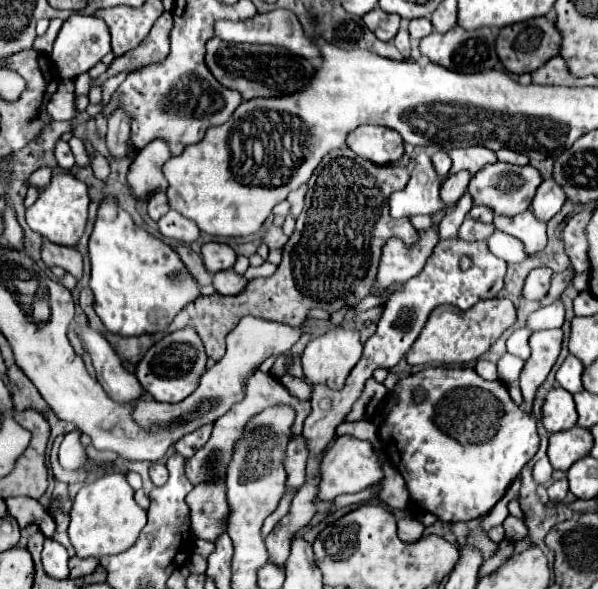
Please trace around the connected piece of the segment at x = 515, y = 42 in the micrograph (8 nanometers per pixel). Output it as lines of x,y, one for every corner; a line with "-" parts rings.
545,16
505,26
501,28
497,38
497,54
501,58
501,64
505,66
507,72
513,72
513,74
533,72
541,68
549,58
557,56
559,52
561,52
561,32
557,30
555,22

